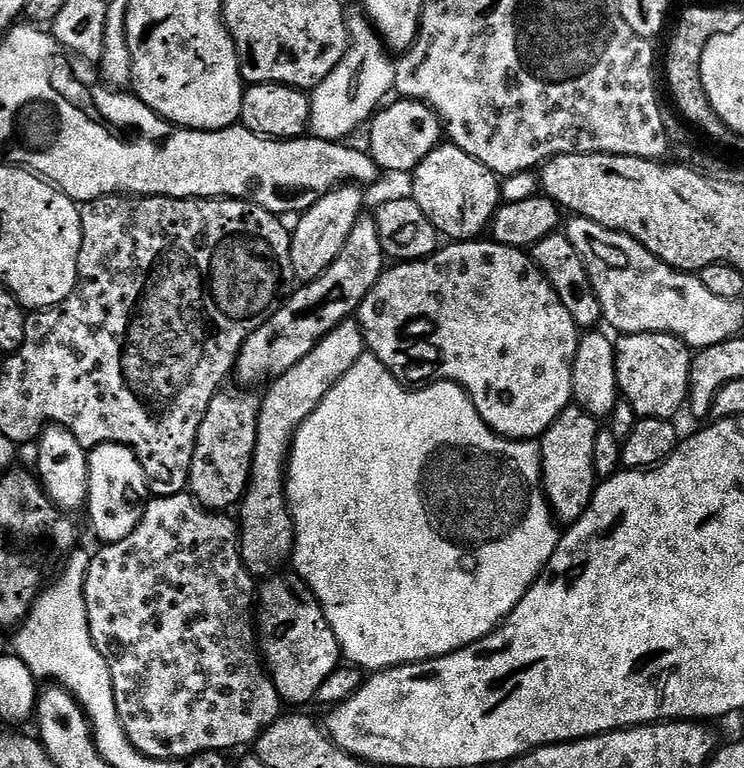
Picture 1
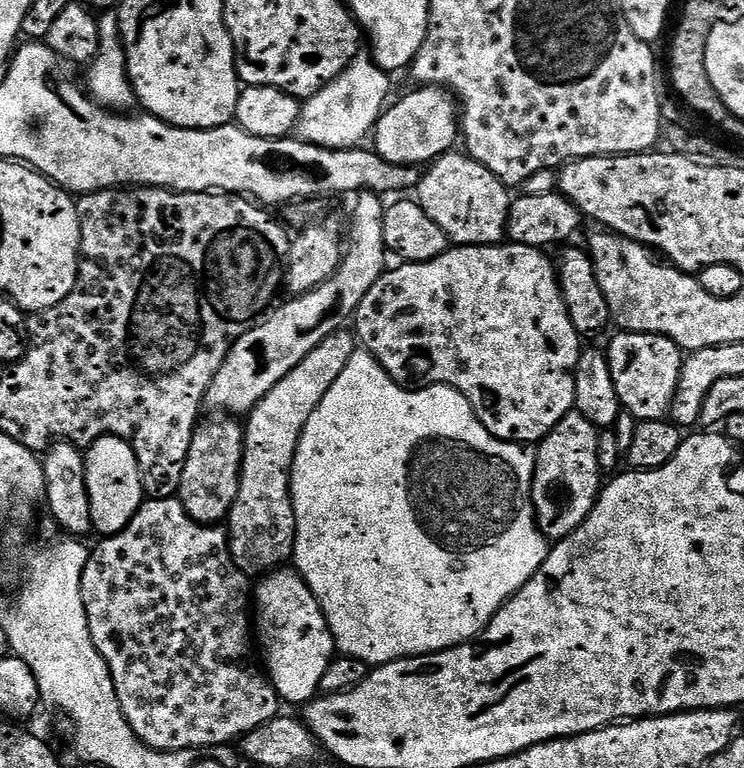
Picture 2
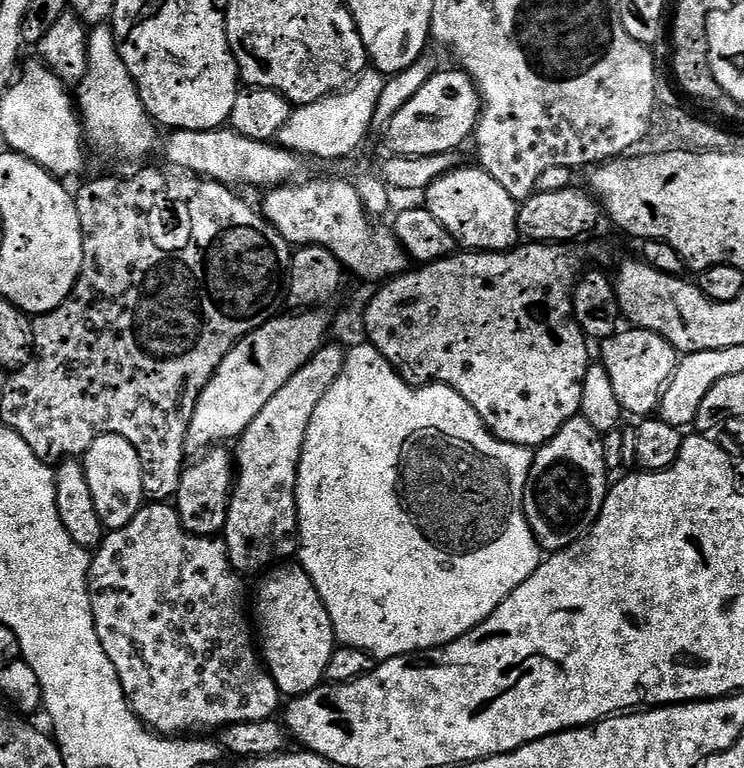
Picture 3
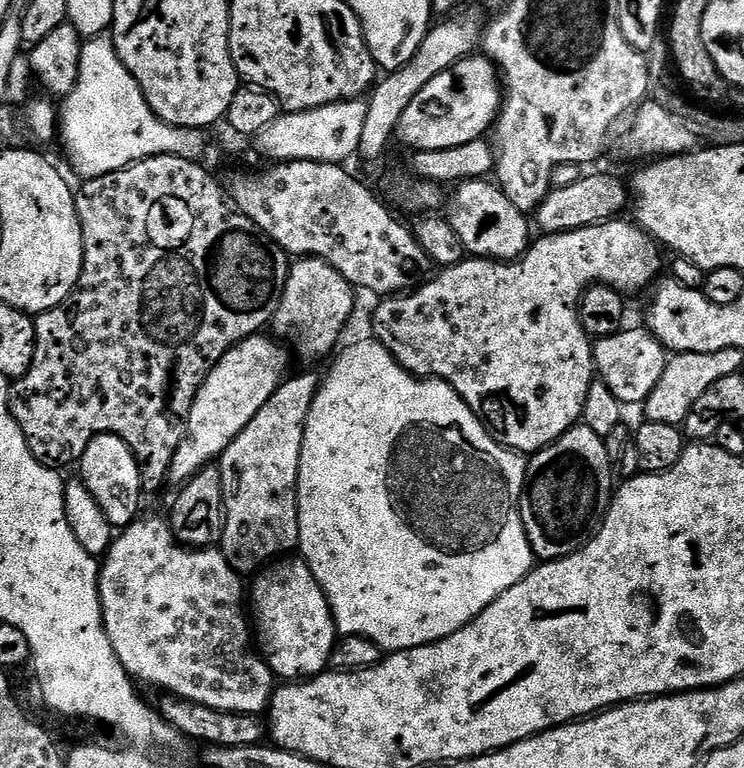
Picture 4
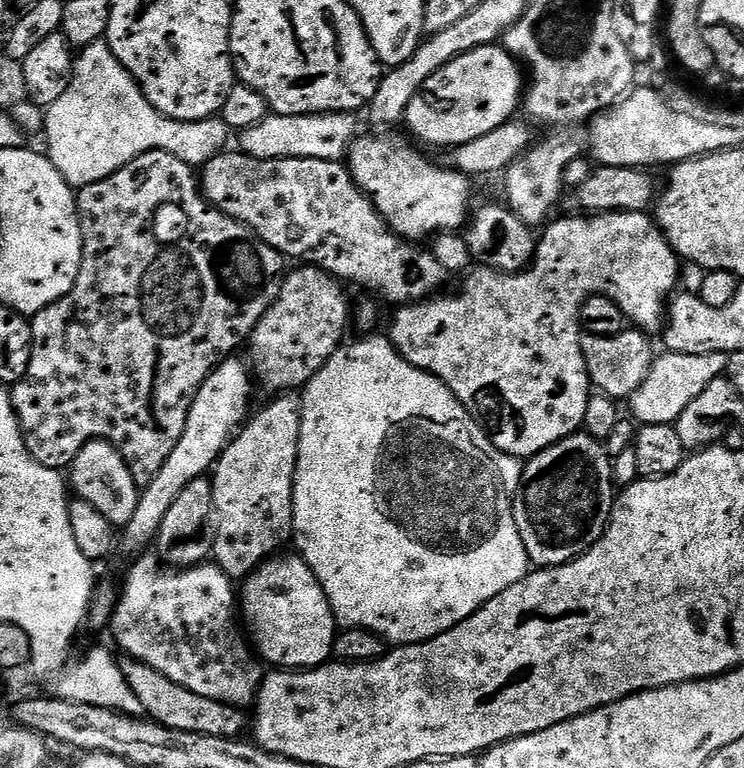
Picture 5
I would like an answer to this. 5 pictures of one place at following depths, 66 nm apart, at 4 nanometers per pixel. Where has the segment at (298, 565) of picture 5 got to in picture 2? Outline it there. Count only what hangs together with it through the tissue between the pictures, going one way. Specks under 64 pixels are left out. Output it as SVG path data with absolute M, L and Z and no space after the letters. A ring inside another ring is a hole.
M273 570L259 577L254 588L254 636L258 641L258 652L262 657L266 675L271 680L276 695L285 705L307 705L308 701L316 699L320 692L322 674L326 674L326 666L334 659L337 651L336 644L332 641L332 631L328 629L328 623L324 617L324 611L320 609L319 602L314 594L306 586L300 573L295 570Z

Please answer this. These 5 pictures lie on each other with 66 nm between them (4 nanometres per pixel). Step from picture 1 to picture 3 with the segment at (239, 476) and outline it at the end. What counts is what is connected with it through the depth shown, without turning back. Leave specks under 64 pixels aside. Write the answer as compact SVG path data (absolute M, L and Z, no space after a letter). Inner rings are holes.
M213 446L197 455L180 475L174 507L182 526L195 536L219 537L226 526L228 498L234 483L234 456L224 446Z

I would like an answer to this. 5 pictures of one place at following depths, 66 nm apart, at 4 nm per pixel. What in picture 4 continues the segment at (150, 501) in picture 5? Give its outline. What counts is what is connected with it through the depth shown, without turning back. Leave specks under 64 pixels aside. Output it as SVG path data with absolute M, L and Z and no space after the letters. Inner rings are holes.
M257 334L235 344L218 362L218 366L214 366L214 370L210 370L210 374L204 379L204 385L200 387L194 398L194 406L190 406L186 434L182 438L178 450L174 450L174 462L170 462L167 479L169 485L183 486L188 483L190 478L194 478L194 474L198 474L213 462L219 461L220 455L228 449L230 442L234 442L234 438L238 438L238 434L242 434L242 430L246 430L246 426L250 426L254 414L258 414L258 410L262 410L262 406L266 406L268 399L280 387L289 371L289 369L287 370L288 352L286 349L280 348L281 341L279 339L273 338L271 335L268 335L269 337L264 335L268 334Z

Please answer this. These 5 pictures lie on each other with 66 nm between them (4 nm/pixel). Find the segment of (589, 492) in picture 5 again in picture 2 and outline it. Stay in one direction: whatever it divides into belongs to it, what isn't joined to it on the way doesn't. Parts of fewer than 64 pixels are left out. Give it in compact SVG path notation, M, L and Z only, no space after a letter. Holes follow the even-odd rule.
M573 410L564 415L562 422L558 422L558 426L554 426L554 430L550 430L550 434L539 441L535 449L536 473L532 479L532 505L540 533L548 537L549 541L566 539L578 530L578 526L582 526L582 522L586 522L590 510L594 510L602 487L602 473L598 466L599 437L600 432L592 425L590 418L582 418L580 412Z

